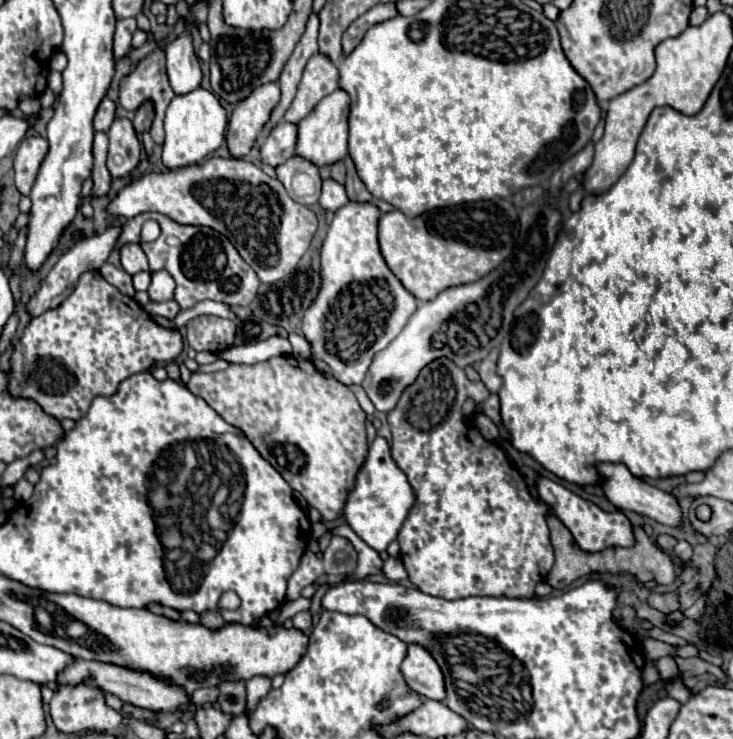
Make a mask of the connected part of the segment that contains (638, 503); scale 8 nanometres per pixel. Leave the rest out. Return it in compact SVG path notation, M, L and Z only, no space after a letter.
M600 464L598 466L600 474L604 476L604 482L602 482L602 488L606 492L606 498L620 510L632 510L632 512L638 512L638 514L644 514L664 526L672 526L672 528L680 528L682 526L682 508L678 504L678 500L672 496L672 494L666 494L654 486L650 486L648 482L640 480L640 478L634 478L630 474L630 470L622 464Z

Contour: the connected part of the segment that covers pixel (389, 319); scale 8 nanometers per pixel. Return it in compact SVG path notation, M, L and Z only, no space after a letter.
M348 202L334 214L320 252L320 288L302 318L302 334L310 342L310 358L314 362L320 360L328 364L330 374L348 388L352 384L362 384L374 354L384 350L402 332L410 316L416 312L416 298L390 272L380 254L376 236L378 218L380 210L374 204L356 202Z

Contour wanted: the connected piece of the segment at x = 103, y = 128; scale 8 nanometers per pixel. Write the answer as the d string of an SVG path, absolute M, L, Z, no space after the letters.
M104 98L98 106L96 116L94 116L94 130L96 132L108 132L114 118L116 118L116 104L110 98Z

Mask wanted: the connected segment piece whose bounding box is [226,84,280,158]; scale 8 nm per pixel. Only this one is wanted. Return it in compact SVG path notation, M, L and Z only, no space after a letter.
M264 84L256 88L246 100L236 104L226 134L230 156L242 158L252 150L254 142L260 138L264 126L268 124L270 114L276 108L278 100L280 100L280 86Z

